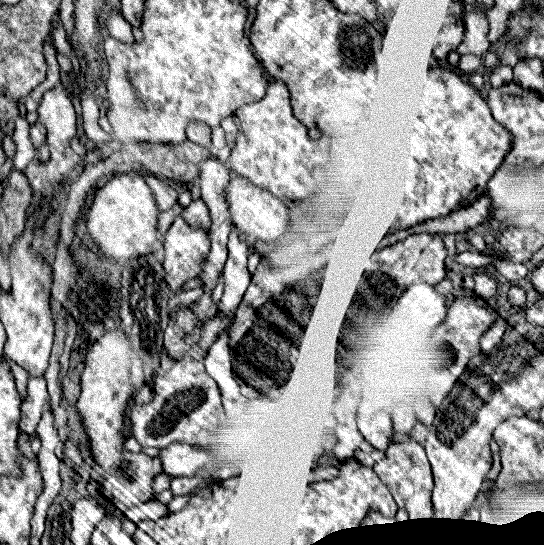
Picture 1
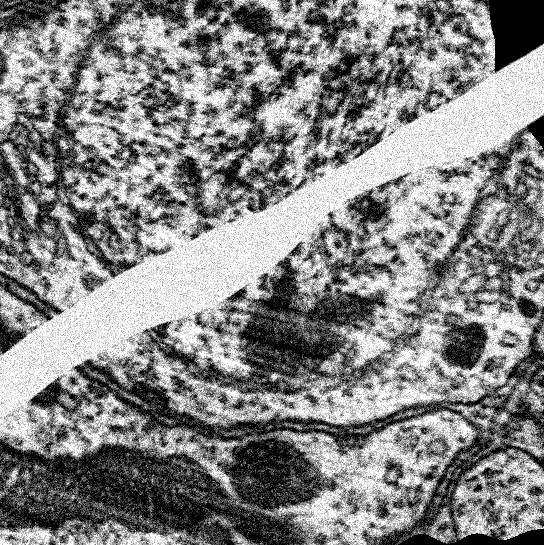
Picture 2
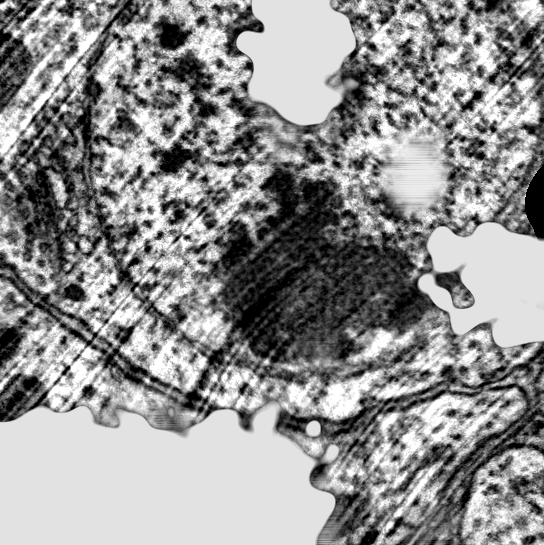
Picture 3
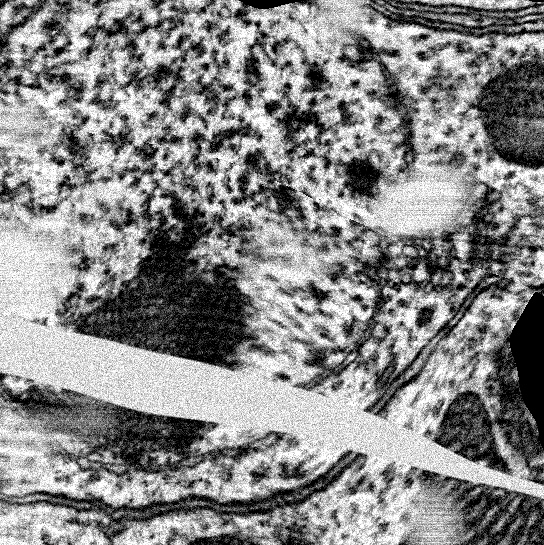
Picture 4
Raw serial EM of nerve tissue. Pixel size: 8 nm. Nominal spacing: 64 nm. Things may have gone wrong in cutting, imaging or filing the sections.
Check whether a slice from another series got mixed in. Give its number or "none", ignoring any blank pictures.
1

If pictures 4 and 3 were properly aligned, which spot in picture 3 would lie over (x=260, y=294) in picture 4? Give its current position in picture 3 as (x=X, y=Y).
(x=210, y=254)

